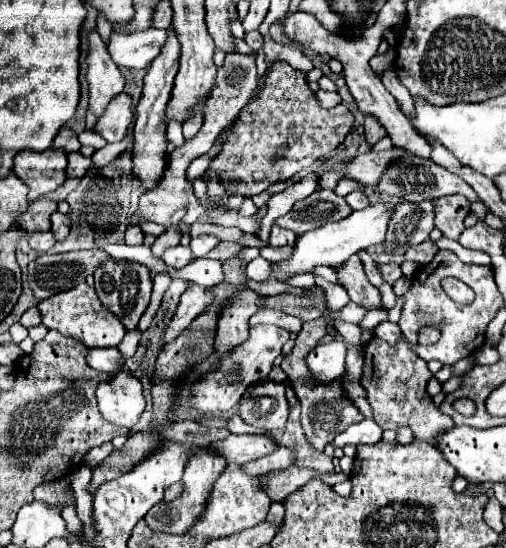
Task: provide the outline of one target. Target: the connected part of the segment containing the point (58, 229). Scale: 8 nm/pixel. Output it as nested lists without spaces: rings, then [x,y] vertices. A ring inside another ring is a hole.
[[[56,210],[50,220],[52,220],[52,230],[50,230],[50,232],[54,234],[54,238],[56,238],[58,242],[62,242],[62,240],[70,234],[70,224],[72,224],[70,218],[68,218],[66,214],[62,214],[62,212]]]

